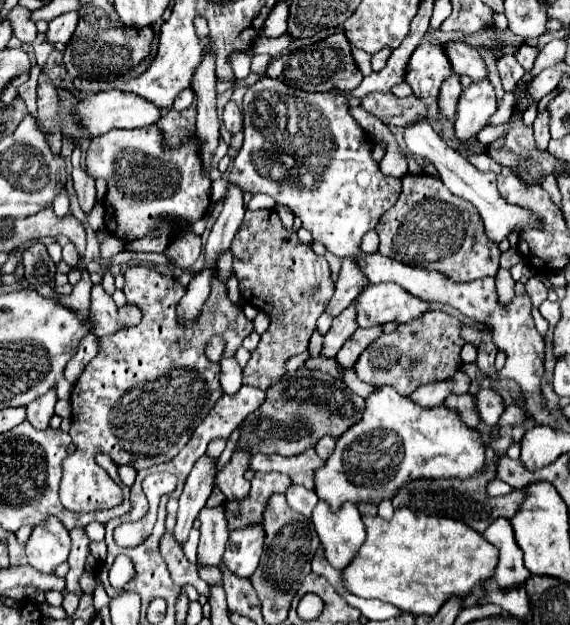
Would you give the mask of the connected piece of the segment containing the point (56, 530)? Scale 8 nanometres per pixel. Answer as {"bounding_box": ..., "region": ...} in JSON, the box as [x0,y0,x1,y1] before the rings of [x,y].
{"bounding_box":[28,517,72,573],"region":[[[50,517],[44,525],[34,527],[28,539],[28,563],[40,573],[54,573],[54,569],[66,561],[70,545],[72,543],[64,525],[56,517]]]}

